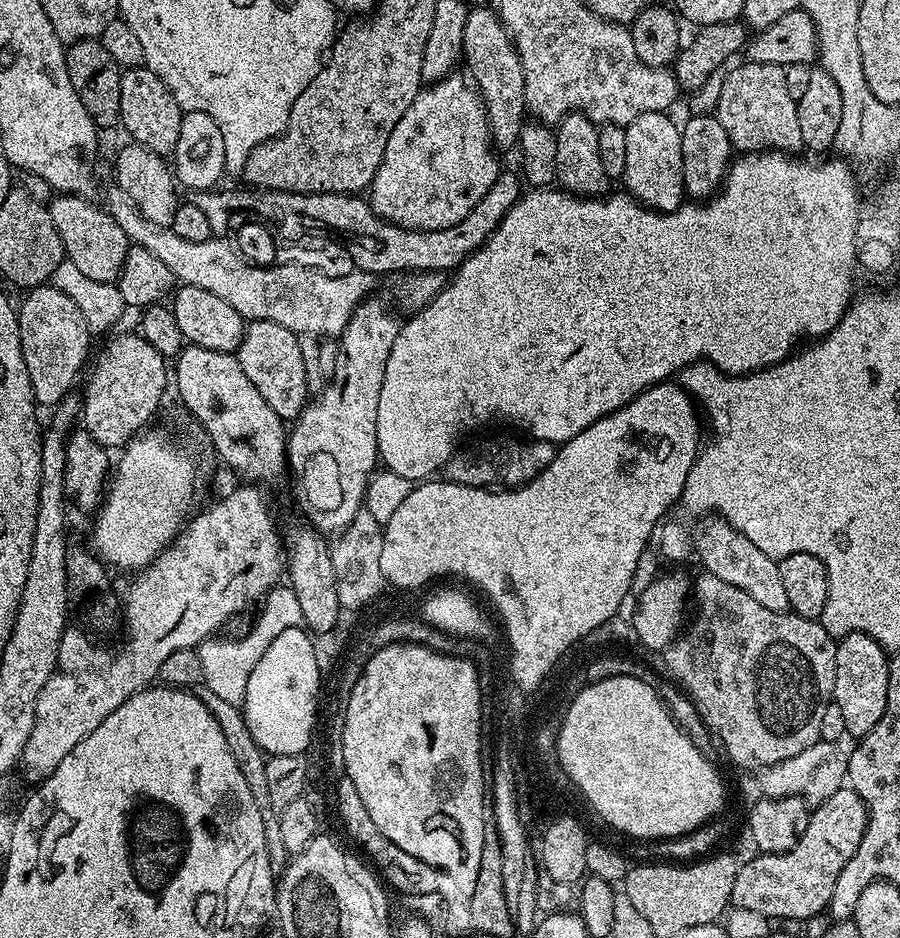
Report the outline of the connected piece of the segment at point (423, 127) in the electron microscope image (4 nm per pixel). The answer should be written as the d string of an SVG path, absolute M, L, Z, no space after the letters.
M451 74L436 84L429 84L416 95L416 101L410 106L410 110L406 110L406 114L398 118L398 126L394 126L393 132L390 133L390 142L386 142L386 154L382 154L382 166L378 166L378 174L374 174L372 187L367 189L366 199L372 205L374 214L390 224L398 225L399 228L429 232L430 230L446 230L446 226L454 226L462 222L462 218L466 218L466 214L470 214L470 210L474 210L474 206L482 202L482 194L486 194L486 190L494 186L494 182L502 171L502 165L496 161L495 154L497 153L490 143L488 115L484 109L484 102L480 99L479 92L476 91L475 83L467 75L464 75L465 77L458 75Z

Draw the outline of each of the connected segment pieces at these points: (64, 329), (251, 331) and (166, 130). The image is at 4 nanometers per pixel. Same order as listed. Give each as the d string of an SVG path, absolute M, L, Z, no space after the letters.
M41 286L25 296L28 297L18 304L16 321L26 374L30 374L32 399L40 406L55 406L75 389L72 387L88 360L88 323L82 310L78 310L62 290Z
M254 320L245 327L240 347L234 353L246 378L254 382L254 390L266 398L266 406L270 406L270 410L274 410L274 414L278 414L278 418L285 422L299 420L310 403L300 339L297 333L291 332L286 326L278 326L278 322Z
M146 67L125 68L120 73L122 82L122 114L120 124L129 132L131 139L146 150L158 156L167 157L175 150L178 142L179 127L182 126L182 113L174 94Z

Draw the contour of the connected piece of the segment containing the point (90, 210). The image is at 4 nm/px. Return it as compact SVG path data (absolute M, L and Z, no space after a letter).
M56 194L51 197L52 204L47 205L50 218L54 222L54 230L58 230L58 238L62 238L65 257L86 274L86 278L94 278L94 282L115 284L120 279L120 271L126 262L130 242L122 234L122 230L108 215L103 207L91 204L91 199L75 194Z

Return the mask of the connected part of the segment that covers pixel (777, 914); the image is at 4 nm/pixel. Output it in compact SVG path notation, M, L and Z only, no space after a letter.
M850 786L839 788L830 798L811 809L808 825L798 838L798 842L790 850L778 854L753 855L753 860L748 860L739 865L734 878L731 907L742 910L755 910L756 913L767 916L769 921L783 922L788 918L804 918L811 921L819 912L823 913L830 902L830 894L834 894L834 882L838 882L838 874L842 874L842 866L854 858L858 850L858 842L862 842L862 834L868 828L868 807L862 798Z

